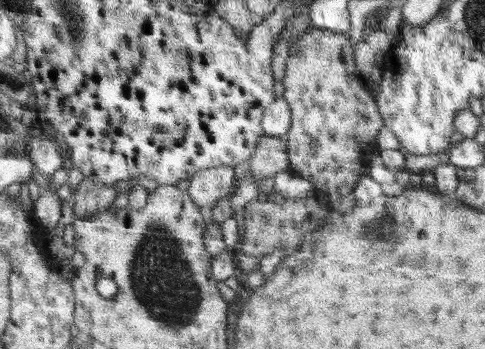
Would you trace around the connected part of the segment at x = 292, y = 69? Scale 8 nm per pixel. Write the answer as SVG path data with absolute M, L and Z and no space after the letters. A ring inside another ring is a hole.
M311 29L299 36L291 46L290 55L286 60L285 75L281 82L285 87L283 98L287 100L292 112L292 123L280 138L287 145L292 172L313 183L315 189L327 192L330 202L337 205L341 202L341 196L349 194L357 186L363 167L370 165L365 164L365 160L370 160L371 154L374 154L373 150L378 143L375 138L385 127L383 116L377 112L371 94L359 80L357 68L353 64L353 48L347 34Z

